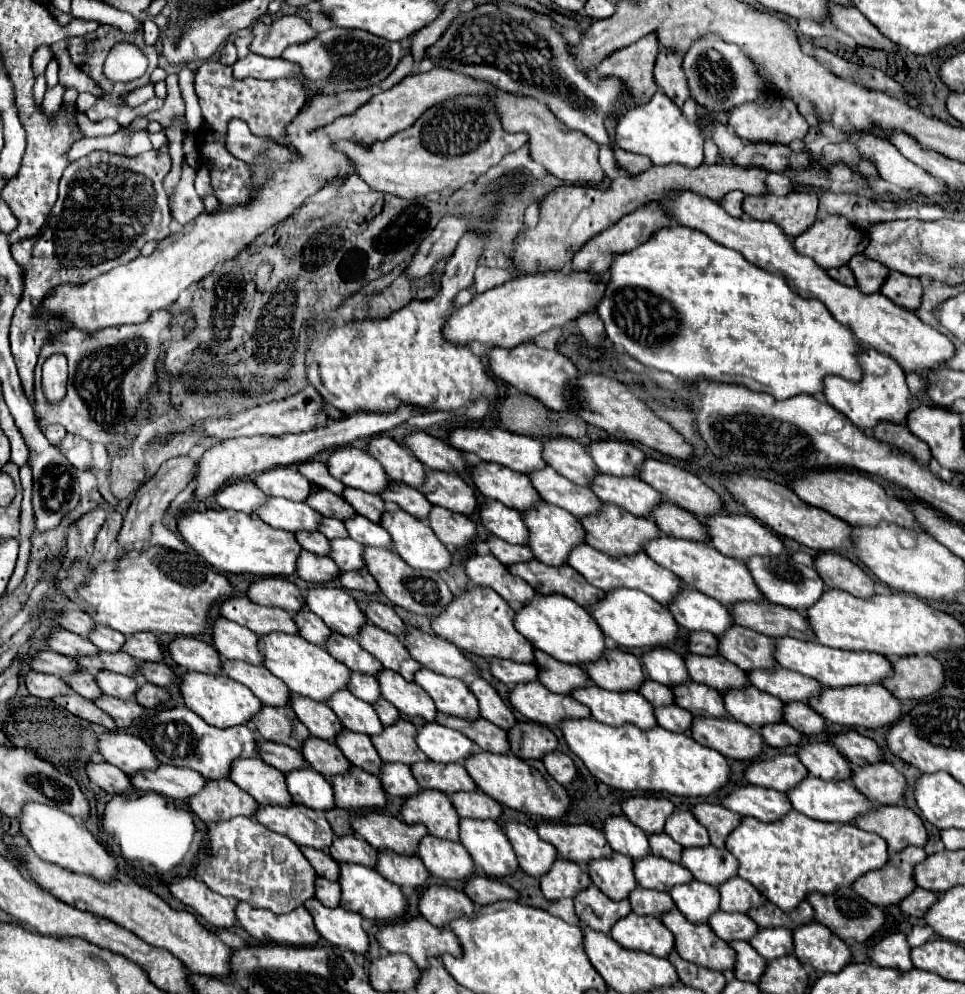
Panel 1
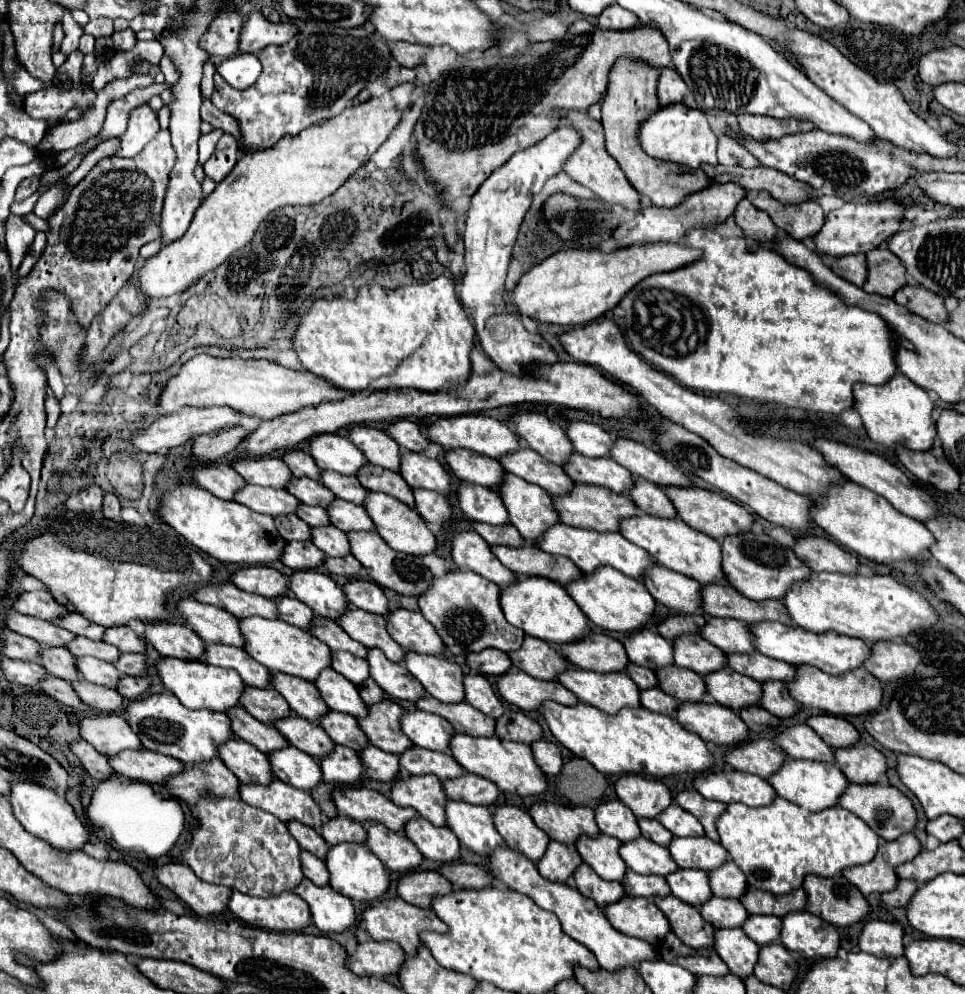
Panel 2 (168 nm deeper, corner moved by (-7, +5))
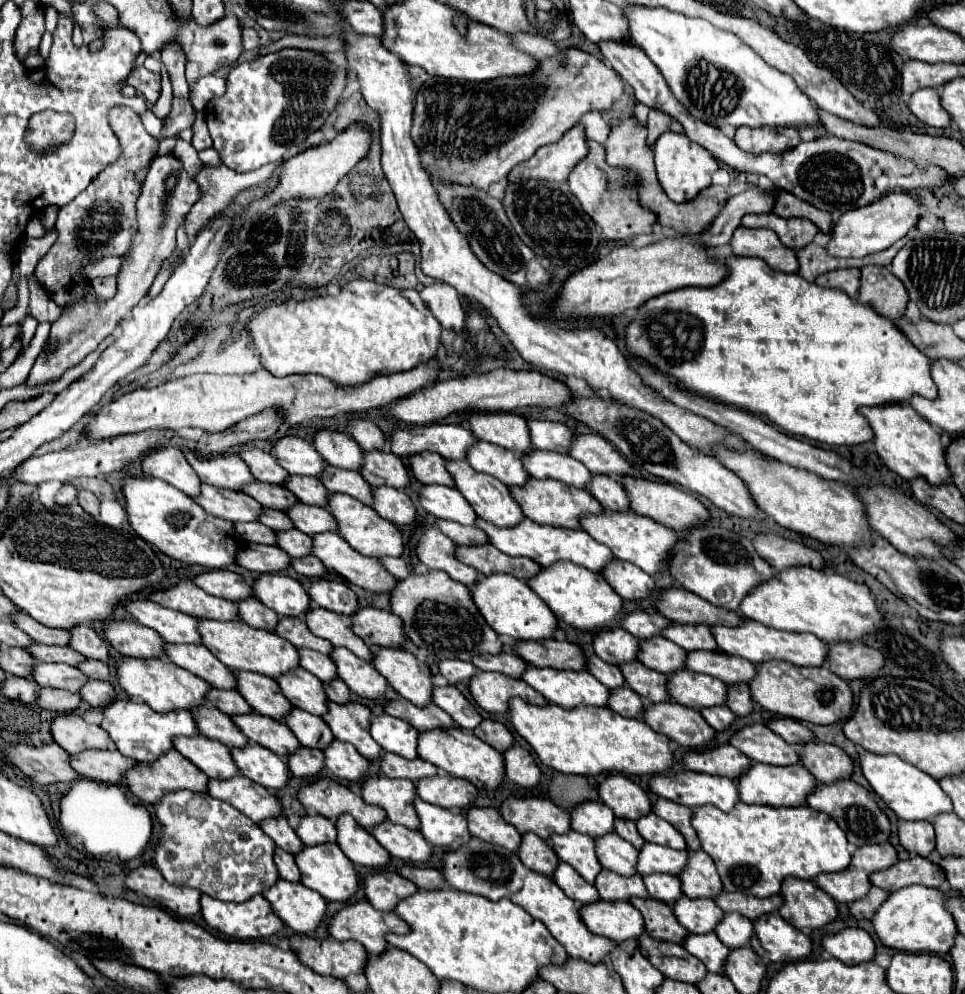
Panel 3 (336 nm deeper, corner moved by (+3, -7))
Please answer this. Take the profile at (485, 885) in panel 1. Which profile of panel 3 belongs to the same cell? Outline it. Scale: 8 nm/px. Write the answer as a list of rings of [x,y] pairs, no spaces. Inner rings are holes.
[[[403,865],[399,869],[399,873],[413,881],[419,889],[427,889],[427,891],[435,891],[445,887],[445,879],[441,875],[441,871],[433,869],[433,867],[413,867],[413,865]]]

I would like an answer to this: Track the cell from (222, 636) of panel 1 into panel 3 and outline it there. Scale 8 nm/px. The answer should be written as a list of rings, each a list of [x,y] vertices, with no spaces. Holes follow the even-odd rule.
[[[149,599],[129,601],[125,603],[125,607],[141,625],[155,629],[167,643],[201,645],[201,635],[197,631],[197,625],[199,625],[197,617],[161,607],[159,603],[153,603]]]

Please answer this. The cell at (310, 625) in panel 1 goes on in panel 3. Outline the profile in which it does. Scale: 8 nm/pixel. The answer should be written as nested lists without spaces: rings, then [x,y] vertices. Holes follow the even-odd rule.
[[[251,597],[251,601],[241,601],[239,603],[239,617],[243,623],[247,623],[249,627],[255,629],[265,629],[265,631],[275,631],[277,623],[279,623],[279,615],[265,607],[259,599]]]

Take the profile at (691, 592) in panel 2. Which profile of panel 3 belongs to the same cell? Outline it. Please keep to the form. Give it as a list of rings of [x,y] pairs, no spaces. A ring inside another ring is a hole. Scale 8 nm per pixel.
[[[613,559],[613,563],[603,571],[603,577],[607,577],[609,585],[613,585],[613,589],[627,601],[639,601],[657,591],[653,577],[625,561]]]

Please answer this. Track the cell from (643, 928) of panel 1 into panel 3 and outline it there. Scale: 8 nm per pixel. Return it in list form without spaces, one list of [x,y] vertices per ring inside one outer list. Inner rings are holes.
[[[597,901],[583,905],[579,915],[589,931],[615,943],[639,939],[645,933],[643,915],[629,901]]]

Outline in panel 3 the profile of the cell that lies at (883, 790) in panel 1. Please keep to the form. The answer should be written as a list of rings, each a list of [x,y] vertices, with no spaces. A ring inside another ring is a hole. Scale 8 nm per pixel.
[[[807,743],[801,751],[801,763],[817,777],[819,783],[827,785],[845,777],[851,779],[853,775],[853,759],[843,749],[829,743]]]

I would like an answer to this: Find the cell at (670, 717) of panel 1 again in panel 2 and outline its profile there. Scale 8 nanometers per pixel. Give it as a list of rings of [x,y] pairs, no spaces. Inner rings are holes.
[[[651,687],[641,691],[641,707],[653,711],[653,713],[661,713],[661,715],[673,715],[677,701],[673,697],[669,697],[667,693],[663,693],[659,687]]]

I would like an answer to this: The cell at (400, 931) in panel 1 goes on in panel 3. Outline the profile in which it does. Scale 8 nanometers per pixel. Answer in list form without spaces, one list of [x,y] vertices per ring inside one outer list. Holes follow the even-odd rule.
[[[365,899],[347,903],[339,913],[335,913],[327,927],[337,941],[359,941],[373,959],[387,951],[387,933],[405,935],[411,931],[397,913],[377,911]]]

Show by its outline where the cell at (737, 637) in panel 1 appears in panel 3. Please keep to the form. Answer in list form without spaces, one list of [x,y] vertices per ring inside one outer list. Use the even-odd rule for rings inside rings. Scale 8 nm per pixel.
[[[673,625],[673,629],[665,629],[665,639],[677,643],[685,651],[717,651],[717,643],[711,627],[705,625]]]

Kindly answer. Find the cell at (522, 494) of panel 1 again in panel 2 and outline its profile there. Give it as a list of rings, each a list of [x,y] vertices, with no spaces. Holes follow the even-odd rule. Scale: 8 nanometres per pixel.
[[[461,447],[447,451],[445,463],[457,479],[471,481],[475,485],[483,485],[491,489],[495,489],[503,481],[503,473],[505,473],[497,459],[483,457],[479,453],[473,453]]]

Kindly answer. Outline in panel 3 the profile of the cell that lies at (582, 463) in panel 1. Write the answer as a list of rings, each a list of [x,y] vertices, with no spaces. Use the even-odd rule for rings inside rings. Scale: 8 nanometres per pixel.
[[[473,413],[469,415],[473,435],[481,441],[501,445],[519,457],[535,451],[527,421],[517,413]]]

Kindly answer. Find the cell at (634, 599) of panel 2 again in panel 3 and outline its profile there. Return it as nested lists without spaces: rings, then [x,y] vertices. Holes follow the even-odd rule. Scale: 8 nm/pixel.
[[[569,561],[561,565],[543,567],[541,573],[529,581],[529,587],[535,589],[535,593],[549,605],[549,609],[555,613],[559,621],[565,621],[567,625],[581,631],[597,633],[601,629],[607,629],[619,619],[623,611],[621,595],[613,591],[613,587],[605,581],[601,573],[593,573]]]

